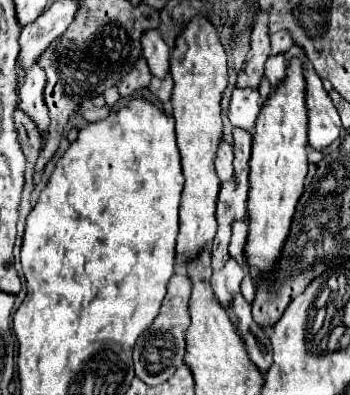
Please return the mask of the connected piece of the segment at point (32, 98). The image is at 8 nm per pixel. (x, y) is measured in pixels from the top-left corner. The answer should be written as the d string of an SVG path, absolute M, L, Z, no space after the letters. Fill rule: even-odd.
M35 64L27 72L27 78L17 92L17 98L19 98L17 108L21 108L35 122L37 130L41 132L41 138L45 138L49 130L49 114L47 114L47 106L41 96L43 86L45 86L45 72Z

